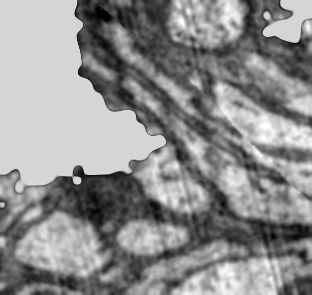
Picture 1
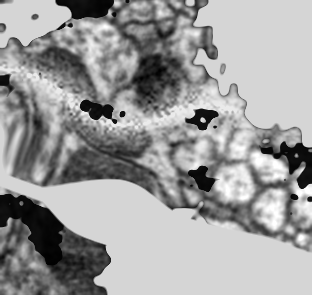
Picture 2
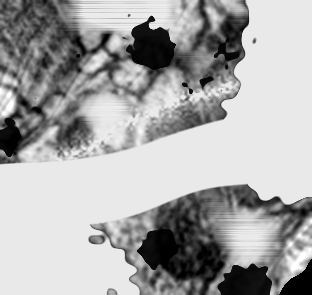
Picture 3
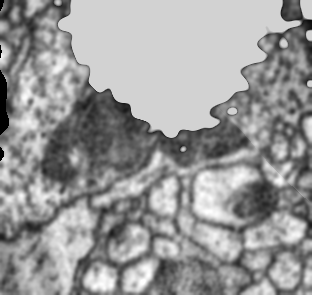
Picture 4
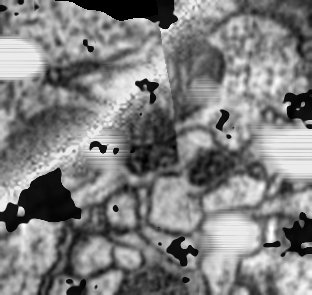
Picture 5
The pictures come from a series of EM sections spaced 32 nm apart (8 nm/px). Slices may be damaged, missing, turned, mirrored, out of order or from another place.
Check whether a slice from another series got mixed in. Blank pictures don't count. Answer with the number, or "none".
1

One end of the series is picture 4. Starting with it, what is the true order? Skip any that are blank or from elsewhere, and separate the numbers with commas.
4, 5, 2, 3

